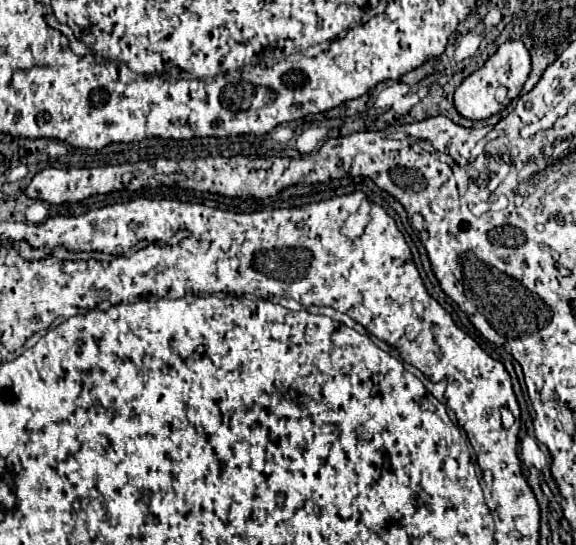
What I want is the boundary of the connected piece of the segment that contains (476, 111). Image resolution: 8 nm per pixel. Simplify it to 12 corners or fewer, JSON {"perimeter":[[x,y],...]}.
{"perimeter":[[508,41],[454,93],[482,121],[516,99],[530,73],[522,41]]}

